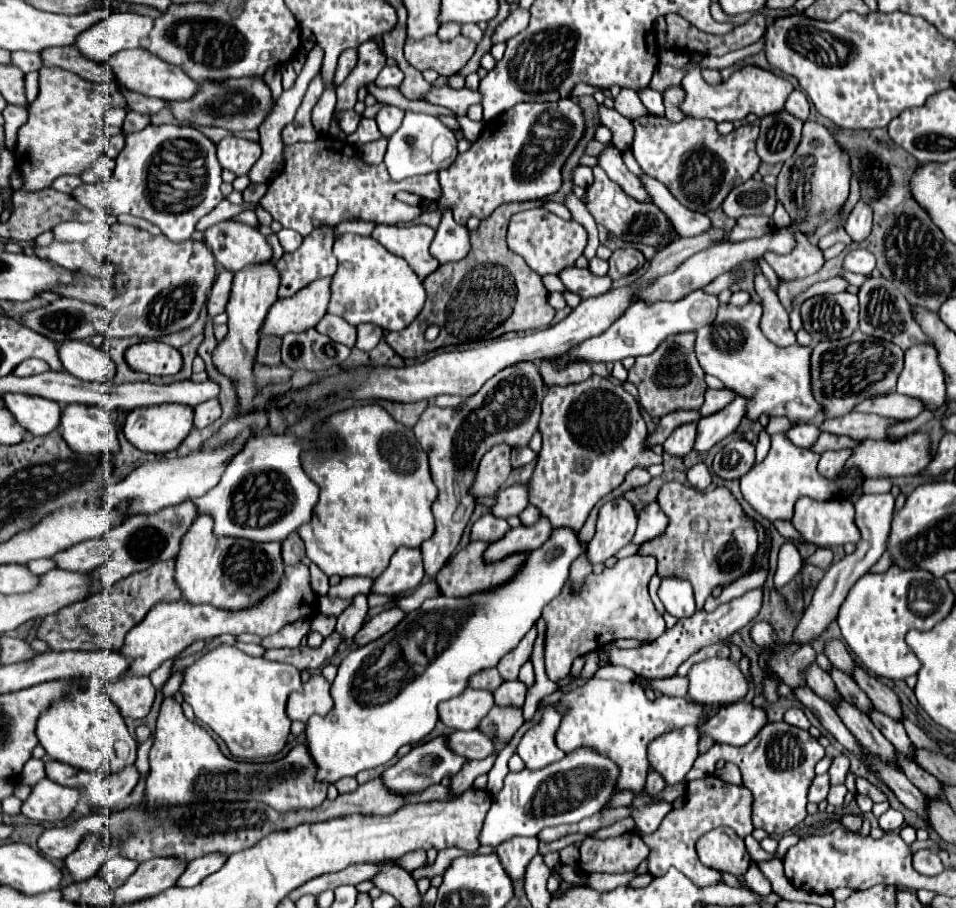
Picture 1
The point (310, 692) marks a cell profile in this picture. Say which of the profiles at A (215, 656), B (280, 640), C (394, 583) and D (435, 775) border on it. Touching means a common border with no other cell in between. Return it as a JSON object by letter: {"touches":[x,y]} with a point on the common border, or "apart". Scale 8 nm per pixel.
{"A":{"touches":[287,700]},"B":"apart","C":"apart","D":"apart"}

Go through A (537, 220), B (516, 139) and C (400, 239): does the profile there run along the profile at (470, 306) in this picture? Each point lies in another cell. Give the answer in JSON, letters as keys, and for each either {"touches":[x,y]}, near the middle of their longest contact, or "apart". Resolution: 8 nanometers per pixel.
{"A":{"touches":[518,253]},"B":{"touches":[494,211]},"C":{"touches":[432,273]}}

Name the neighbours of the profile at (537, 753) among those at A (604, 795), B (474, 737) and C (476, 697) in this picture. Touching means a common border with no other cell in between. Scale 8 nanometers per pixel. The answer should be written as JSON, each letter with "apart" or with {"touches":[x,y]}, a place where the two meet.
{"A":{"touches":[545,766]},"B":"apart","C":"apart"}

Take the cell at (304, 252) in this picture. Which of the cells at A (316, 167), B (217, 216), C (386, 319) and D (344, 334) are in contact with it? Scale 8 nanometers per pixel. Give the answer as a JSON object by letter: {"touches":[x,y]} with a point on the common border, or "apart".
{"A":{"touches":[316,225]},"B":"apart","C":{"touches":[335,257]},"D":"apart"}

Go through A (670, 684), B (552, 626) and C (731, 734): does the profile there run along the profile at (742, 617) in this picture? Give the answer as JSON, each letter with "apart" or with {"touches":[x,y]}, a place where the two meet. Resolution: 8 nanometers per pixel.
{"A":{"touches":[661,678]},"B":{"touches":[658,637]},"C":"apart"}

